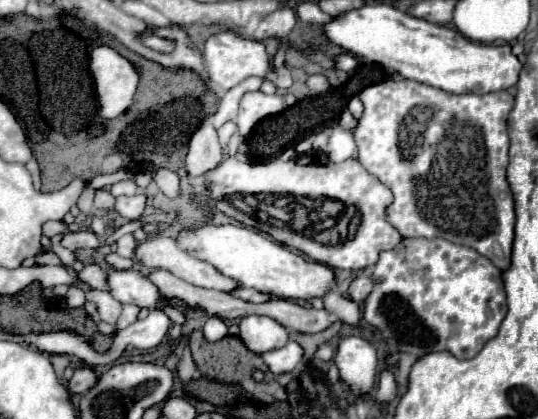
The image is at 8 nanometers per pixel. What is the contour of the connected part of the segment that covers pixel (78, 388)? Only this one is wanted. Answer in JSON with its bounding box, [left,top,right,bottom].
[69,367,97,393]

